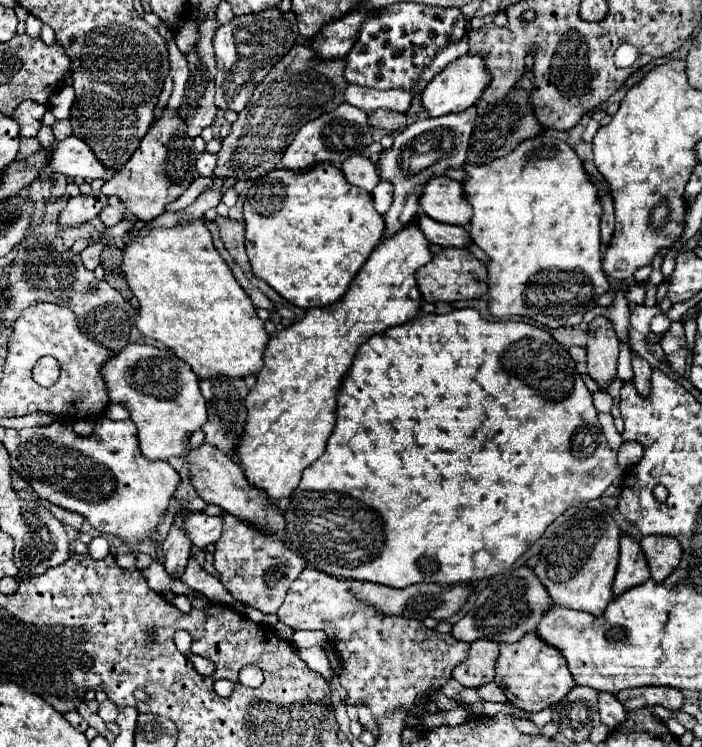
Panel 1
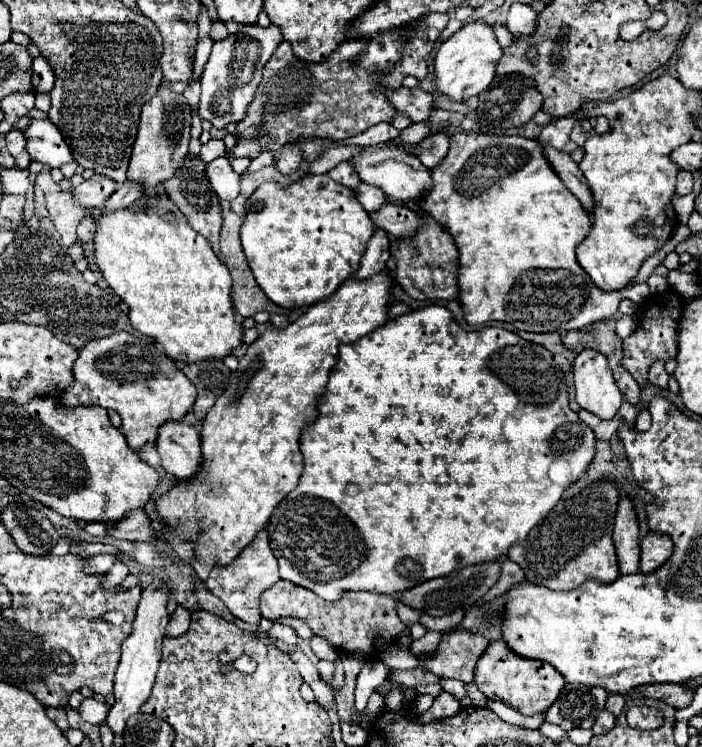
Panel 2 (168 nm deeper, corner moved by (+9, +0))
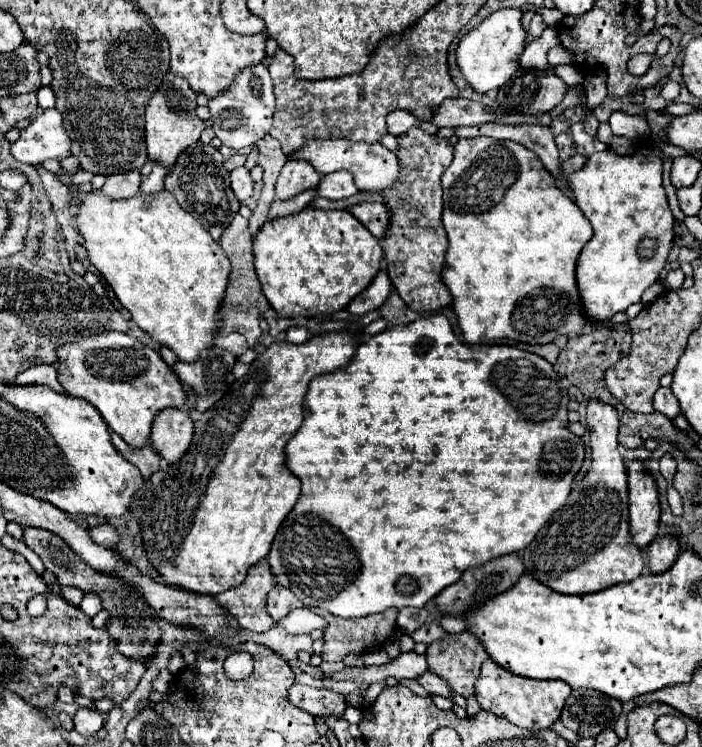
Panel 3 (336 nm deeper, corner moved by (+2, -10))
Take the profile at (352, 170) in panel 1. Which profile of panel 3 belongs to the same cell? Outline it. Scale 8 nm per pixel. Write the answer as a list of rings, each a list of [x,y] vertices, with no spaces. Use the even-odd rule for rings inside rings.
[[[349,171],[329,173],[317,185],[317,195],[319,197],[325,197],[325,199],[331,199],[331,201],[347,199],[347,197],[357,195],[357,193],[359,193],[359,189],[355,187],[353,175],[349,175]]]

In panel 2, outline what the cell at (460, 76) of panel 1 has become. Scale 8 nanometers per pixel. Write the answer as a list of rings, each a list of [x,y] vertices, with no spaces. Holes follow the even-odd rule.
[[[468,23],[458,33],[442,43],[434,57],[434,85],[440,95],[450,97],[452,101],[466,101],[480,95],[490,81],[494,79],[494,67],[502,57],[502,49],[496,41],[496,35],[486,23]]]

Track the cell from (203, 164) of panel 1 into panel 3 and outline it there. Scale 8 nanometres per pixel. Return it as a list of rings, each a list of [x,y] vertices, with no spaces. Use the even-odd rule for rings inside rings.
[[[239,167],[239,169],[231,171],[231,189],[233,189],[233,193],[237,195],[239,201],[245,201],[245,199],[251,197],[253,185],[255,185],[255,181],[251,179],[249,169]]]

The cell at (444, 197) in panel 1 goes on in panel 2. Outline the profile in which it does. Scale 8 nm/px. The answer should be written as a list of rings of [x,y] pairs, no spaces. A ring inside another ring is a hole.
[[[366,149],[362,151],[352,165],[356,167],[360,179],[370,185],[378,185],[384,193],[400,201],[420,201],[432,189],[432,171],[420,163],[418,157],[406,153],[404,149]]]

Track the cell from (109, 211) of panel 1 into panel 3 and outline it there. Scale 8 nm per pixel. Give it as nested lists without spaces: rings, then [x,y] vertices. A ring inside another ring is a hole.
[[[147,159],[145,165],[141,167],[141,175],[143,175],[143,181],[141,181],[141,193],[157,193],[163,189],[163,179],[167,175],[165,167],[161,167],[161,163],[153,163],[153,159]]]

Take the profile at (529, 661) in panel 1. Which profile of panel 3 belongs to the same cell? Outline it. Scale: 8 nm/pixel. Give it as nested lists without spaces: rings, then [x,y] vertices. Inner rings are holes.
[[[487,659],[481,665],[481,673],[475,681],[475,699],[481,705],[481,709],[497,717],[505,717],[509,723],[531,729],[531,731],[551,727],[559,719],[563,703],[569,693],[571,693],[571,687],[565,685],[565,681],[535,681],[535,679],[519,677],[515,673],[505,671],[491,659]]]

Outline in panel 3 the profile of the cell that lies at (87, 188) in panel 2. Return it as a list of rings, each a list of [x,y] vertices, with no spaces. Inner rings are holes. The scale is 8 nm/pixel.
[[[125,171],[107,177],[107,183],[103,185],[103,193],[113,199],[129,199],[139,193],[141,187],[141,173],[139,171]]]

